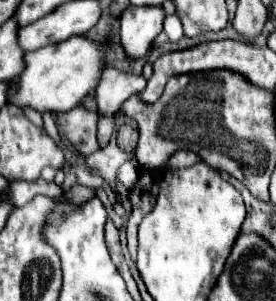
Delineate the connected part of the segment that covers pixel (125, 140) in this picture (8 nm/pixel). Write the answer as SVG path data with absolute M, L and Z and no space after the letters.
M122 126L120 134L118 134L118 144L120 144L120 148L124 148L126 152L130 152L130 150L136 148L136 142L138 142L138 132L132 130L130 126Z

